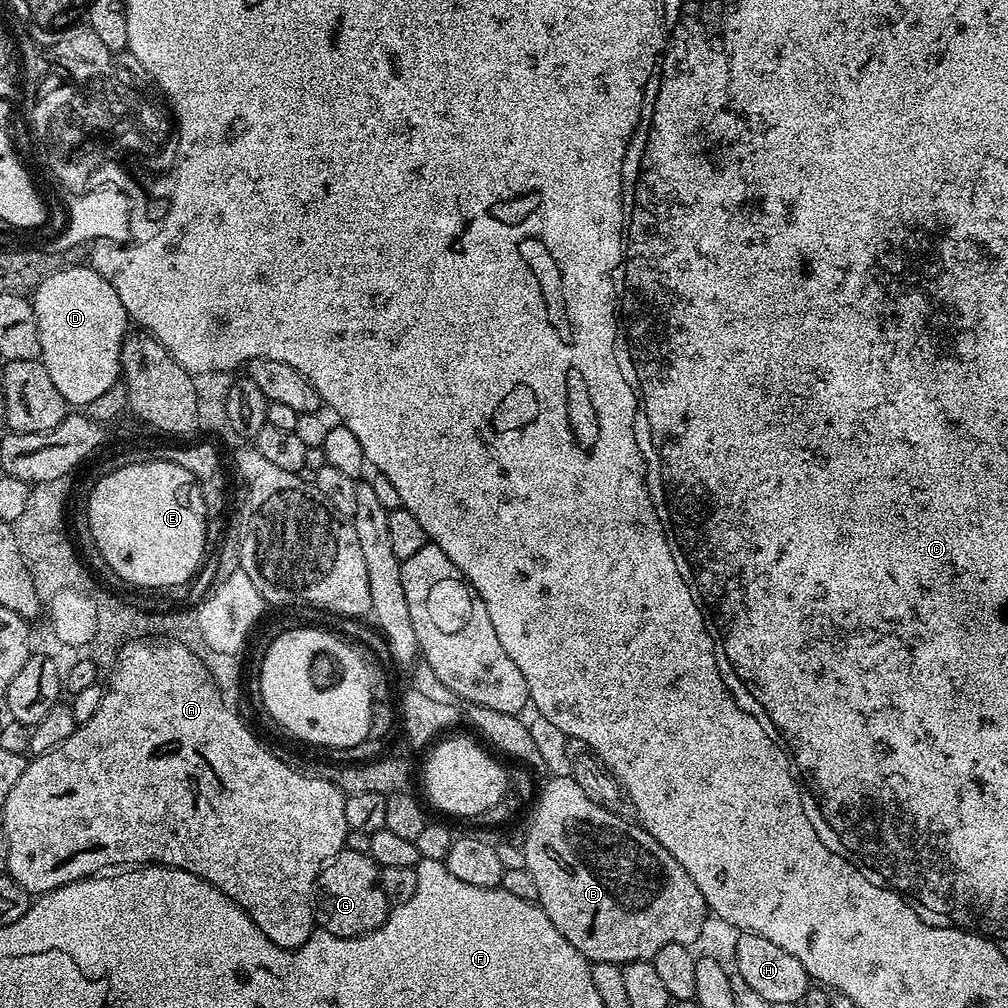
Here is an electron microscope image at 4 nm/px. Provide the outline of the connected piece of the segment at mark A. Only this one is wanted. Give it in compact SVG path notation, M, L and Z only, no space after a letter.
M161 638L147 643L121 643L118 649L120 653L116 656L116 669L113 670L112 677L106 680L102 706L98 706L94 718L79 725L76 732L70 734L70 738L66 738L66 742L62 742L54 750L29 759L24 765L22 778L14 782L14 790L10 790L2 806L2 826L6 830L6 838L10 838L7 875L32 894L36 890L54 890L54 885L76 880L76 876L84 876L92 872L92 868L112 864L112 860L121 860L124 864L132 864L136 860L168 860L170 866L192 868L192 873L208 876L208 881L222 890L222 894L229 896L258 926L258 930L262 930L262 934L270 938L270 942L293 950L301 948L314 931L316 875L329 860L339 857L345 847L344 839L349 832L344 805L345 793L324 777L315 774L307 776L306 773L291 768L286 761L279 760L240 721L242 719L239 715L224 708L220 697L216 696L210 673L192 649L187 649L178 641Z

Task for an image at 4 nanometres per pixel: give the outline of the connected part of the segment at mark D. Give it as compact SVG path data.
M91 266L77 268L60 268L50 278L46 278L38 285L31 297L34 314L38 318L38 334L40 335L40 358L46 366L46 374L62 394L62 398L70 406L87 406L94 402L110 386L114 386L121 379L120 351L122 342L130 328L128 312L122 306L122 298L114 294L114 286L102 278Z

